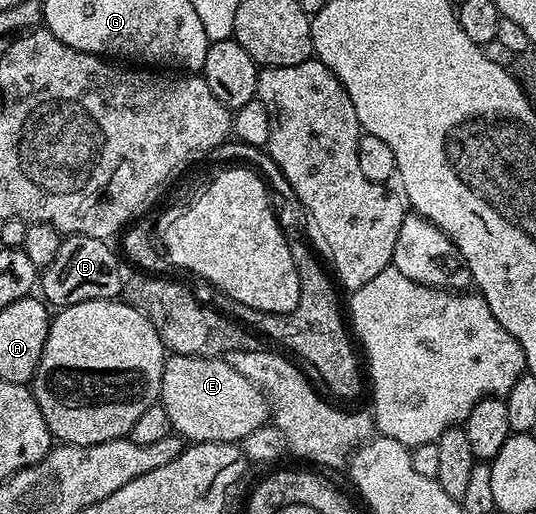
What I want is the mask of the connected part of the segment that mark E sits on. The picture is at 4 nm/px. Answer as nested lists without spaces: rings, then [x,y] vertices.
[[[170,354],[162,373],[160,404],[168,412],[171,427],[191,443],[238,444],[249,433],[267,425],[271,417],[266,395],[222,358]]]

